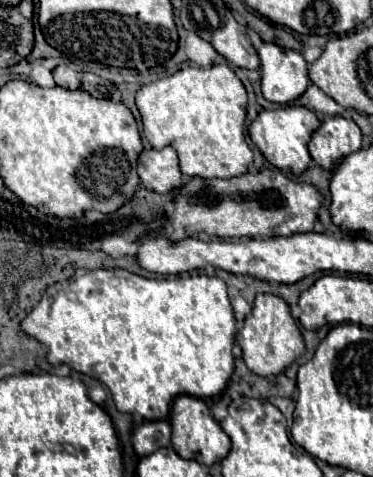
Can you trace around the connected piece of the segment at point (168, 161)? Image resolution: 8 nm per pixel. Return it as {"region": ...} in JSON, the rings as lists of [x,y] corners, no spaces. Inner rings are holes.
{"region":[[[166,146],[162,150],[148,150],[140,154],[138,174],[142,184],[154,192],[170,192],[182,186],[182,172],[178,166],[176,150]]]}

